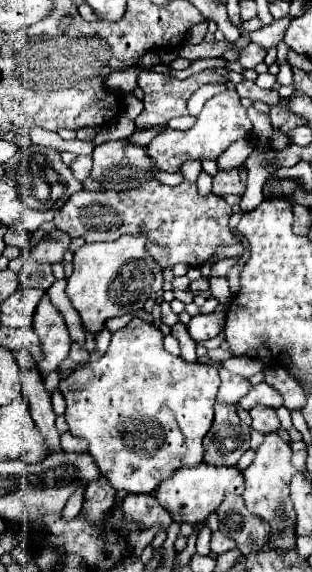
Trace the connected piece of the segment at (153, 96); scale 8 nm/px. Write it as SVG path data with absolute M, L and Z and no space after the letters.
M154 71L140 73L138 87L144 91L146 125L138 125L138 129L166 125L174 117L188 115L188 97L204 83L226 83L226 79L214 71L202 71L186 81L174 79L170 75L158 75Z

